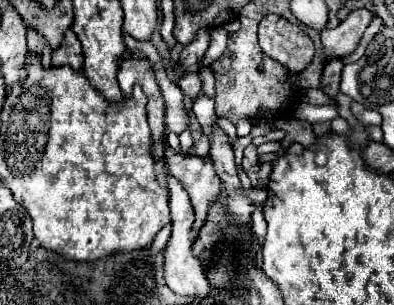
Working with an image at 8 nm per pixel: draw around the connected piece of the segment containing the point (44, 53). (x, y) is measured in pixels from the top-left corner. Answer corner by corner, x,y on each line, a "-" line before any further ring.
35,30
27,32
27,44
29,44
29,52
41,60
43,68
49,68
51,66
51,50
49,50
47,42
41,36
37,36

